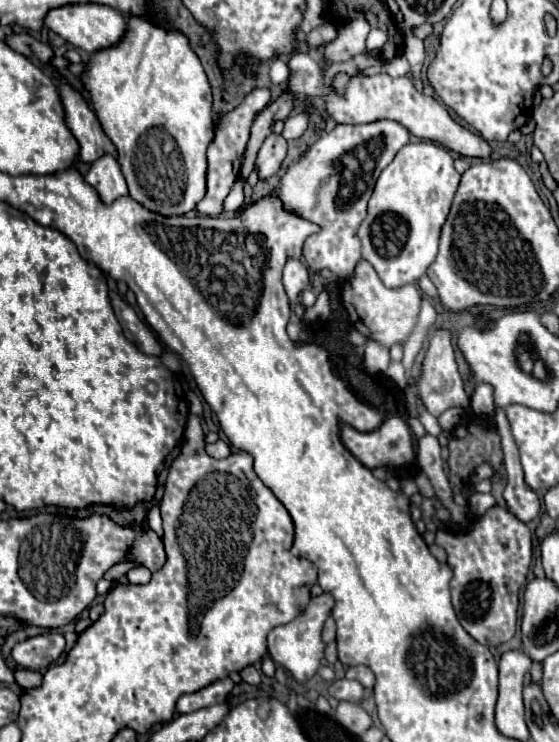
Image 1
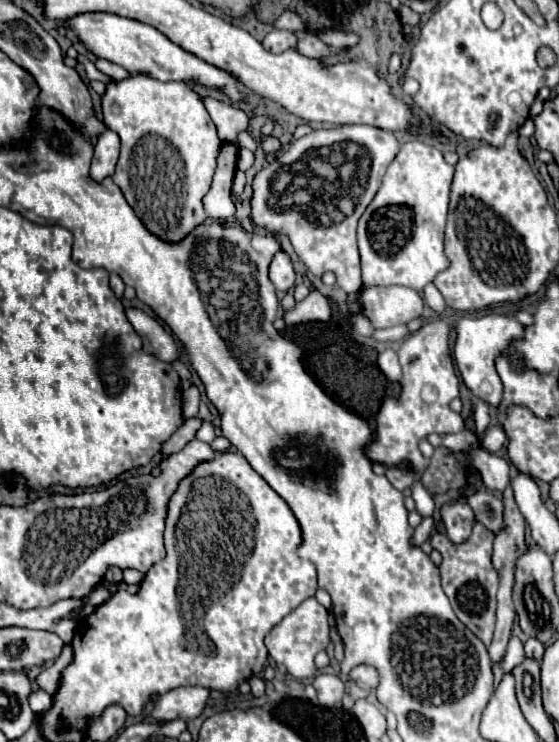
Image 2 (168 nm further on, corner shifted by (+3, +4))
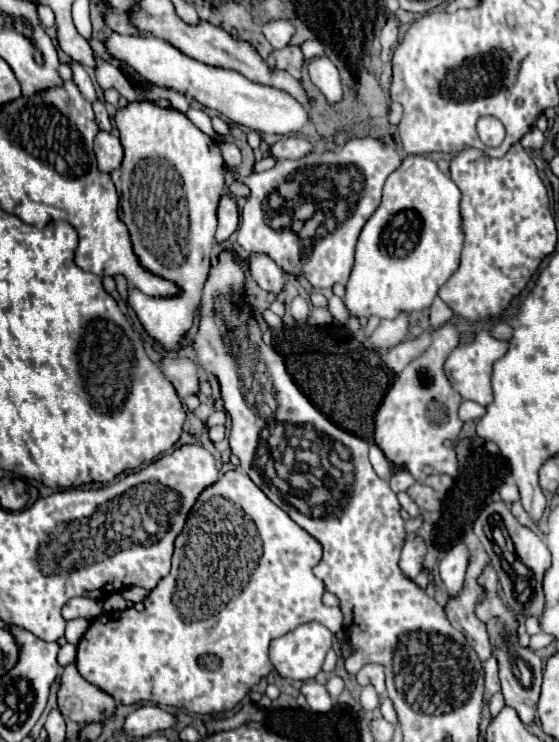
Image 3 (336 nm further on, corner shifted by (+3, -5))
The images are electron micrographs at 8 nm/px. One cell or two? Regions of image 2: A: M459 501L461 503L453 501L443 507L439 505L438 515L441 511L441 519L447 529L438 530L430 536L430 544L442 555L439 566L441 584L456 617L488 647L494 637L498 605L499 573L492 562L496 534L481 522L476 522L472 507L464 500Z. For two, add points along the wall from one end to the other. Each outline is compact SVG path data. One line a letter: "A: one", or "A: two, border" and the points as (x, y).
A: two, border (476, 522), (471, 527), (466, 539), (460, 542), (454, 542), (444, 530)

